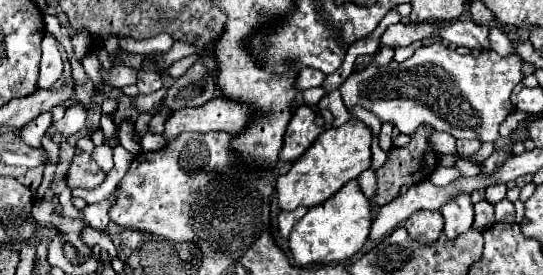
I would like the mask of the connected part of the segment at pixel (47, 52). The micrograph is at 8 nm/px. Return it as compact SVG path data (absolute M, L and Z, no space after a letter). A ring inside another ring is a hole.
M52 33L44 35L42 41L42 61L40 61L40 77L38 89L50 89L62 75L62 55L56 45L56 37Z

